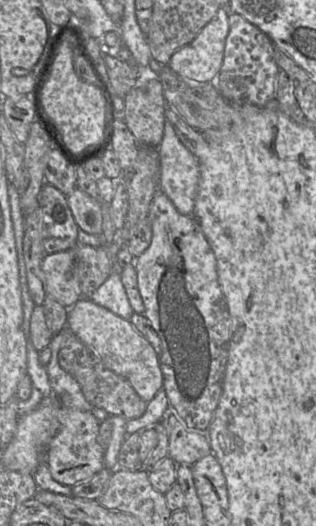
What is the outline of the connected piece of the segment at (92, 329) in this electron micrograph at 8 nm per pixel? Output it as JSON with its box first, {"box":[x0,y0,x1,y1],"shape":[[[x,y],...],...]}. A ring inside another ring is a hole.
{"box":[67,298,163,401],"shape":[[[82,298],[68,310],[67,327],[91,351],[99,356],[104,366],[124,377],[139,397],[151,401],[163,388],[159,358],[148,340],[131,324],[110,310]]]}

